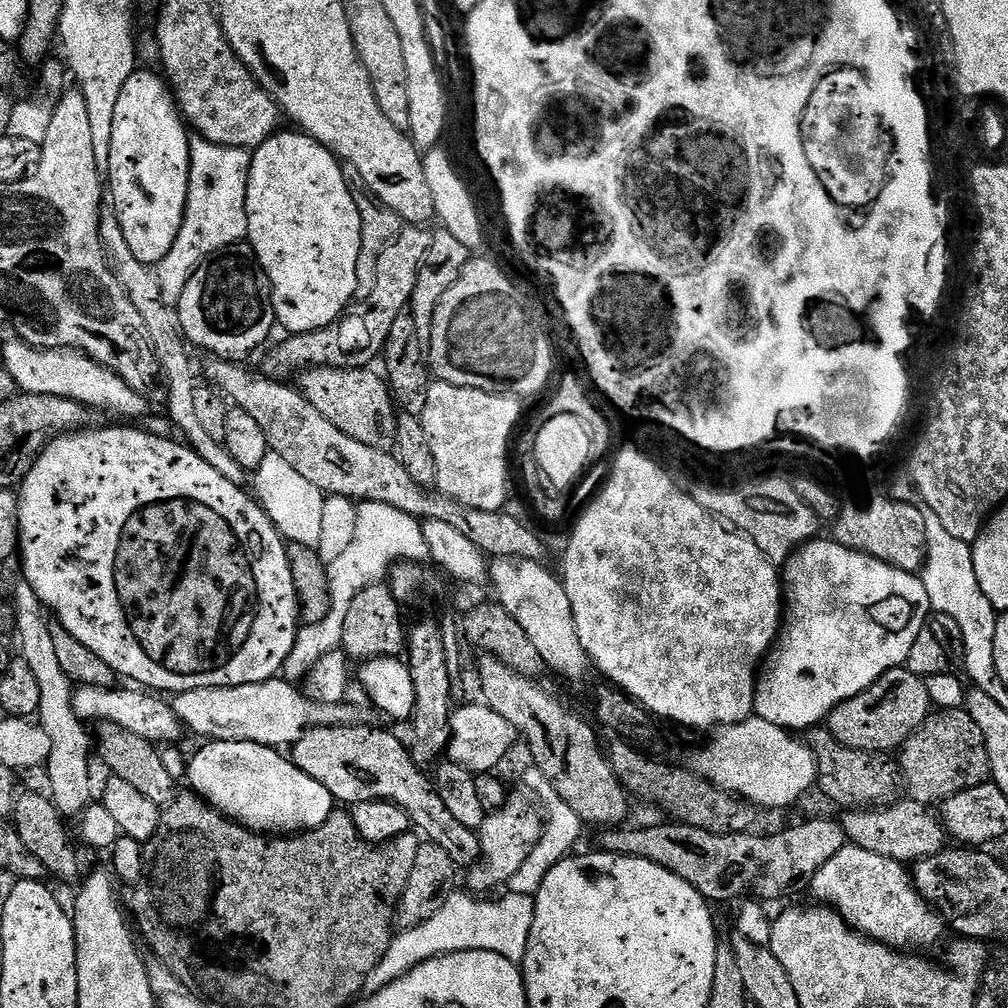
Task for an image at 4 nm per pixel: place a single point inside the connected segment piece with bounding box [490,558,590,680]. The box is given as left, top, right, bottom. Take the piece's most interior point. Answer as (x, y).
(536, 599)

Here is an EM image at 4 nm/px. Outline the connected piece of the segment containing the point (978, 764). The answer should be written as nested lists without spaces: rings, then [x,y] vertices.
[[[963,707],[933,711],[928,721],[898,749],[898,763],[907,795],[929,806],[939,805],[970,786],[989,783],[992,774],[986,738],[978,730],[978,722]]]

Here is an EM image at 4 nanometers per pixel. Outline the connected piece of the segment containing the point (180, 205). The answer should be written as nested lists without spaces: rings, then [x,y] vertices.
[[[144,70],[130,74],[126,86],[122,86],[122,94],[118,94],[118,106],[114,106],[114,134],[110,134],[106,188],[112,191],[110,206],[116,211],[118,226],[122,226],[122,235],[138,262],[149,266],[159,264],[170,252],[170,246],[174,246],[174,238],[182,228],[190,178],[189,143],[189,129],[165,77]]]

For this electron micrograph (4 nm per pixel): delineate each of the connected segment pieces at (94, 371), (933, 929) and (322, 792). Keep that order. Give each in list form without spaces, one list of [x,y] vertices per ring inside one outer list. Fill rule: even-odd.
[[[12,338],[4,348],[2,368],[10,374],[10,378],[14,378],[20,392],[50,394],[54,398],[70,398],[97,413],[109,412],[112,416],[144,418],[150,412],[150,401],[145,396],[126,386],[126,382],[118,374],[102,367],[79,350],[35,348],[22,339]]]
[[[854,844],[843,847],[838,854],[830,858],[830,862],[826,862],[826,866],[822,866],[822,870],[818,870],[818,874],[814,874],[814,878],[810,881],[811,888],[812,896],[816,899],[813,901],[834,909],[851,928],[855,928],[863,936],[877,940],[880,944],[887,944],[889,948],[897,950],[932,948],[943,938],[944,932],[946,933],[943,916],[921,898],[920,891],[913,884],[909,869],[905,865]]]
[[[217,740],[203,745],[188,760],[186,777],[191,791],[201,800],[211,804],[216,811],[230,820],[249,828],[251,832],[261,834],[303,834],[312,828],[322,826],[334,811],[334,801],[330,790],[322,786],[322,782],[314,782],[310,774],[302,774],[298,766],[293,764],[287,755],[275,748],[267,748],[254,742],[234,742],[233,740]]]

